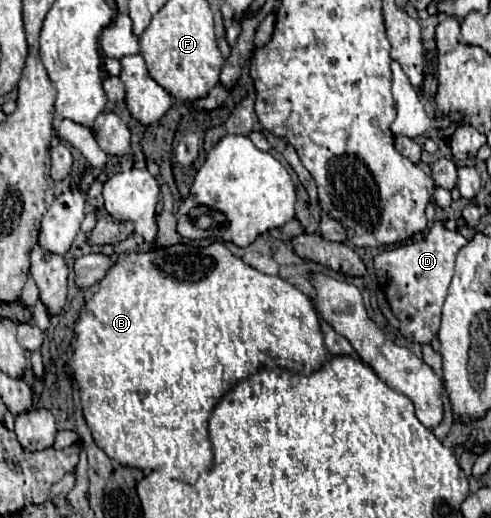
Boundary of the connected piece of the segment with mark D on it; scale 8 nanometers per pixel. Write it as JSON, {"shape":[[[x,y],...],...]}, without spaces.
{"shape":[[[436,220],[422,236],[422,240],[400,244],[392,250],[382,250],[374,256],[374,272],[382,286],[390,310],[400,320],[400,332],[406,340],[430,344],[438,336],[440,312],[446,290],[454,276],[454,258],[468,240],[458,230],[448,230]]]}

